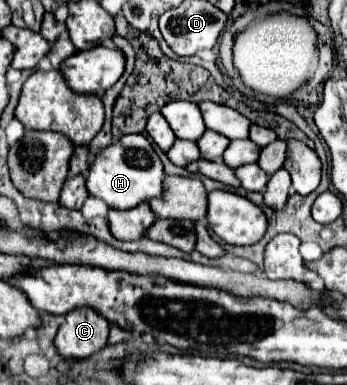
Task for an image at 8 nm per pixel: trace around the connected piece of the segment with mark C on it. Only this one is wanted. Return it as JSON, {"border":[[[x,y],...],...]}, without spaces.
{"border":[[[76,308],[64,318],[54,340],[64,358],[88,358],[106,346],[110,324],[94,308]]]}

